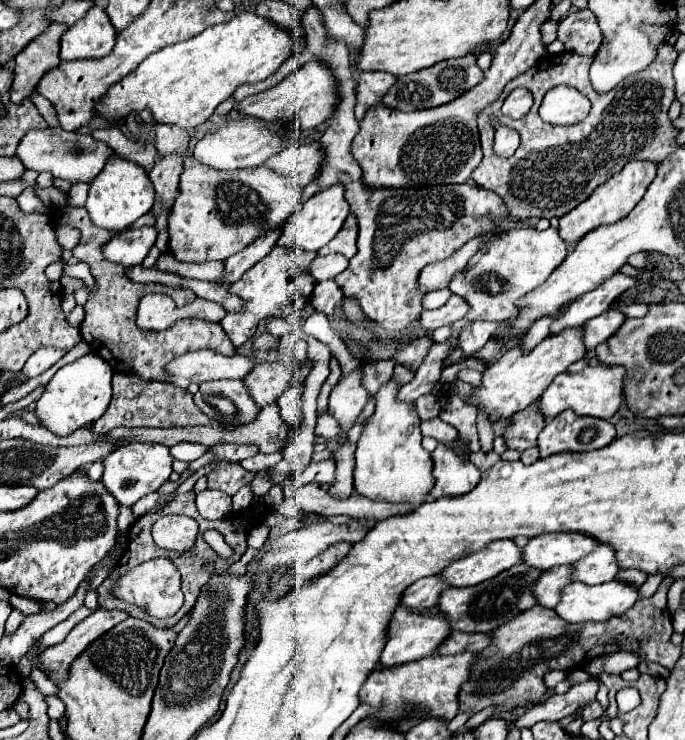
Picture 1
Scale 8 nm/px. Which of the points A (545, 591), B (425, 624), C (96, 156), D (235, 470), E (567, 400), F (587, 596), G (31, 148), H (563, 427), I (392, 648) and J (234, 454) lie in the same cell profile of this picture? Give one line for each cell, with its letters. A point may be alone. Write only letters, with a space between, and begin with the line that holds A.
A
B I
C G
D
E
F
H
J

